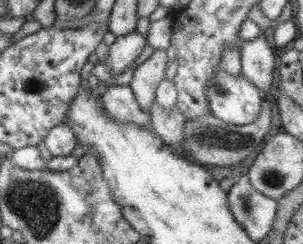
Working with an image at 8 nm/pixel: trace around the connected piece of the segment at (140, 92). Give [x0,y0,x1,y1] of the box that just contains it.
[128,50,166,114]

